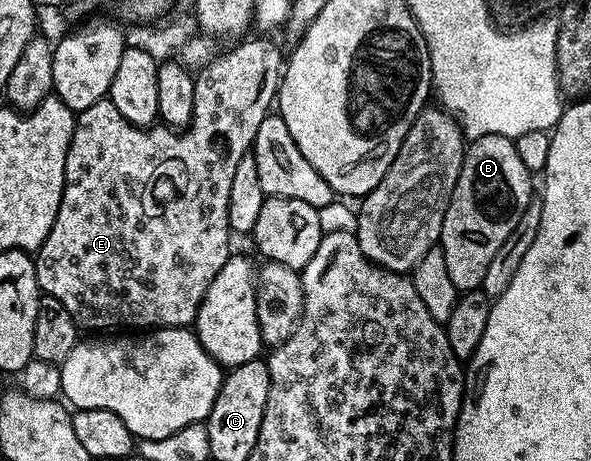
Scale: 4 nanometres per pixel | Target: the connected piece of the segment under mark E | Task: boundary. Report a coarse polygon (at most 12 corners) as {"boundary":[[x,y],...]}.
{"boundary":[[245,37],[180,133],[76,114],[36,283],[88,332],[188,328],[285,55]]}

